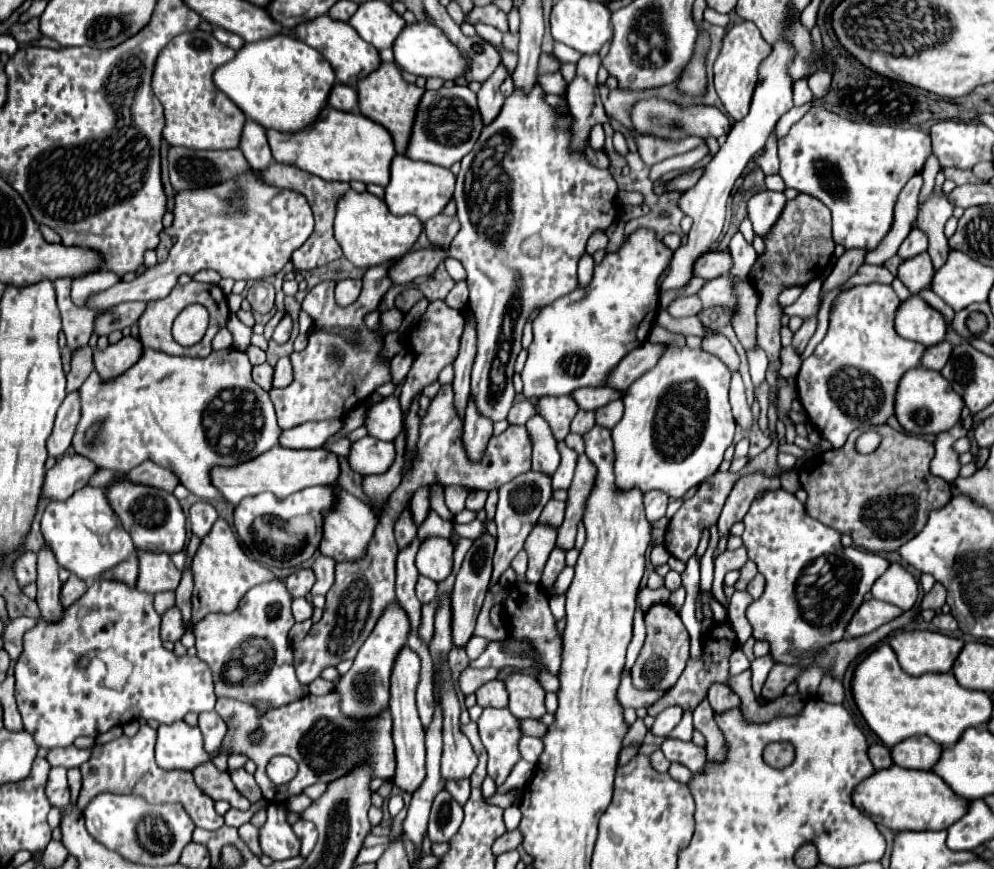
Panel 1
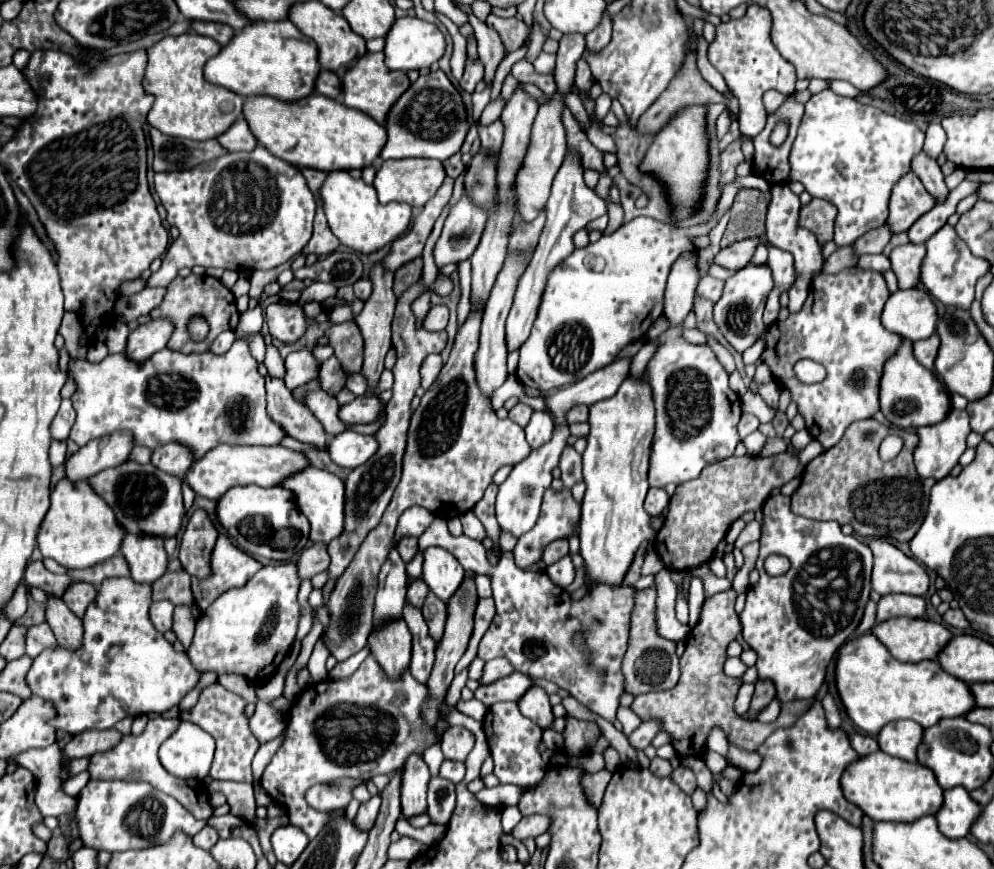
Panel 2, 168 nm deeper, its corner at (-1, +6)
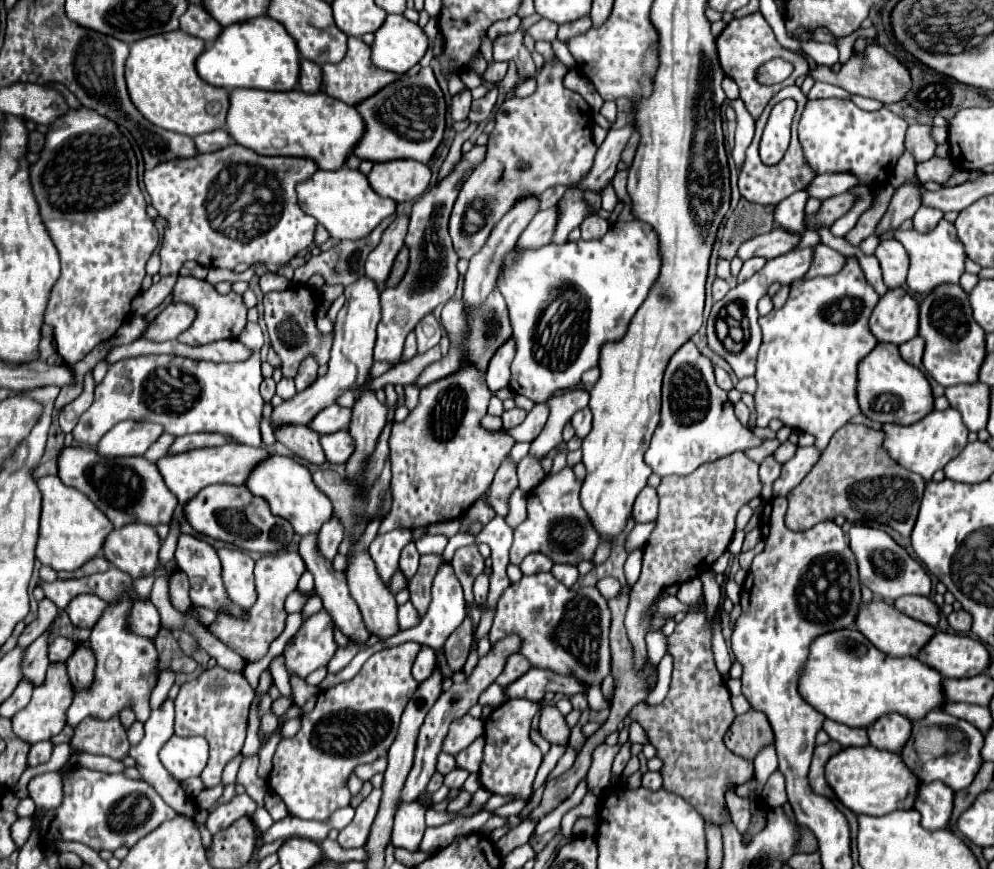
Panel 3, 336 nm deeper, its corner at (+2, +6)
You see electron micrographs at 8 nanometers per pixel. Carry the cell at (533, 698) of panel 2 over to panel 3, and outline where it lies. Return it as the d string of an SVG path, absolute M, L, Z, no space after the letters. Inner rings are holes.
M541 704L539 708L539 732L551 744L567 744L569 728L565 724L563 714L549 704Z

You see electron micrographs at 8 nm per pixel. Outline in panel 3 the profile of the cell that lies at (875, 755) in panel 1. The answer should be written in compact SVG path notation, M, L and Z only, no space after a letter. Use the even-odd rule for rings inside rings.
M825 720L823 730L829 734L829 738L837 740L843 748L867 746L869 744L867 730L861 730L861 728L849 728L845 724L839 724L839 722L833 722L833 720Z

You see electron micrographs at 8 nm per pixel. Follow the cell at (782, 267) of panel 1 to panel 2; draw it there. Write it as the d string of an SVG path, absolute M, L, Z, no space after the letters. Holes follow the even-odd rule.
M812 198L812 202L808 206L802 206L800 210L800 226L812 230L818 236L820 244L832 240L834 218L836 218L836 208L828 200Z

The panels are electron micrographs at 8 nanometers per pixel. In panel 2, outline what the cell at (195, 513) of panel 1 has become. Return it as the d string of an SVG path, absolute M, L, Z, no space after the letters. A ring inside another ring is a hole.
M196 510L184 530L178 558L182 562L182 568L196 578L208 578L210 576L210 556L214 550L218 538L218 530L210 522L204 510Z

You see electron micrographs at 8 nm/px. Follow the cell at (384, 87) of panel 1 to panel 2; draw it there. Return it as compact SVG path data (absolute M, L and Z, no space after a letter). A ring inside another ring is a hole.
M366 52L364 58L358 58L358 62L354 66L350 66L342 76L344 104L350 108L356 108L356 110L362 110L364 114L372 116L382 126L384 126L388 110L404 94L404 90L408 90L408 86L410 86L410 80L408 80L406 72L386 68L382 52L376 52L376 54Z

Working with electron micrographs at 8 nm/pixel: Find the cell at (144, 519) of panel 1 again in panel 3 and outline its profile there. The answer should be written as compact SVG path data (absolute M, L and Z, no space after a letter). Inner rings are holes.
M63 448L59 454L61 480L83 492L111 520L115 528L141 522L147 526L169 524L177 508L177 498L167 488L159 468L141 456L133 458L101 458L95 450Z

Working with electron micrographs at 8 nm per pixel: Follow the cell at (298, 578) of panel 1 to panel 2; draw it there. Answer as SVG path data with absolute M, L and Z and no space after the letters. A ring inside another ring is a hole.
M314 542L312 546L308 546L302 552L302 556L298 560L298 574L300 574L302 580L314 578L316 574L320 574L320 572L324 572L328 568L328 562L330 562L330 558L328 558L326 544Z

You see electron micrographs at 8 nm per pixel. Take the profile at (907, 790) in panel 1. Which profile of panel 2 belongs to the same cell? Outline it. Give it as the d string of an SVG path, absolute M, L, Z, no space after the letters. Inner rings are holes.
M880 750L848 764L840 778L840 786L844 798L856 804L874 822L912 822L920 816L936 814L942 804L942 788L938 786L932 770L918 762L892 758Z

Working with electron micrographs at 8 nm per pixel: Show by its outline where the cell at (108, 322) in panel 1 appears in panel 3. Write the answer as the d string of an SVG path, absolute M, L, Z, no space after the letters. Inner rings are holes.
M163 276L157 284L153 284L149 290L143 290L141 294L137 294L131 302L131 310L139 316L145 316L147 312L151 312L153 308L161 306L165 302L165 298L169 296L169 292L173 290L177 276Z

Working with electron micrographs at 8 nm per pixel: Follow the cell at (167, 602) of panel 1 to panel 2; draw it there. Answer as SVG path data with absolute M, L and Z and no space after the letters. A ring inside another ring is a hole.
M186 570L166 572L158 582L152 584L154 600L168 600L174 606L194 606L194 596L190 590L190 574Z

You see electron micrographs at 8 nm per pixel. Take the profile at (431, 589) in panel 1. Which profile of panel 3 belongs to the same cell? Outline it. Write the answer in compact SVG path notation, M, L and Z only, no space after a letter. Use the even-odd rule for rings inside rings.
M405 602L405 604L399 606L399 626L401 626L401 630L413 628L419 622L421 622L421 618L419 618L419 614L417 614L417 610L411 602Z

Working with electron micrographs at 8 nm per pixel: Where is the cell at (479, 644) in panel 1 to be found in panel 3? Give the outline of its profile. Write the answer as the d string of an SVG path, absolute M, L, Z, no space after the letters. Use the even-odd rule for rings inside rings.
M489 684L489 688L485 688L479 696L479 704L491 704L493 708L497 708L499 704L503 704L505 698L503 698L503 688L497 686L497 684Z

